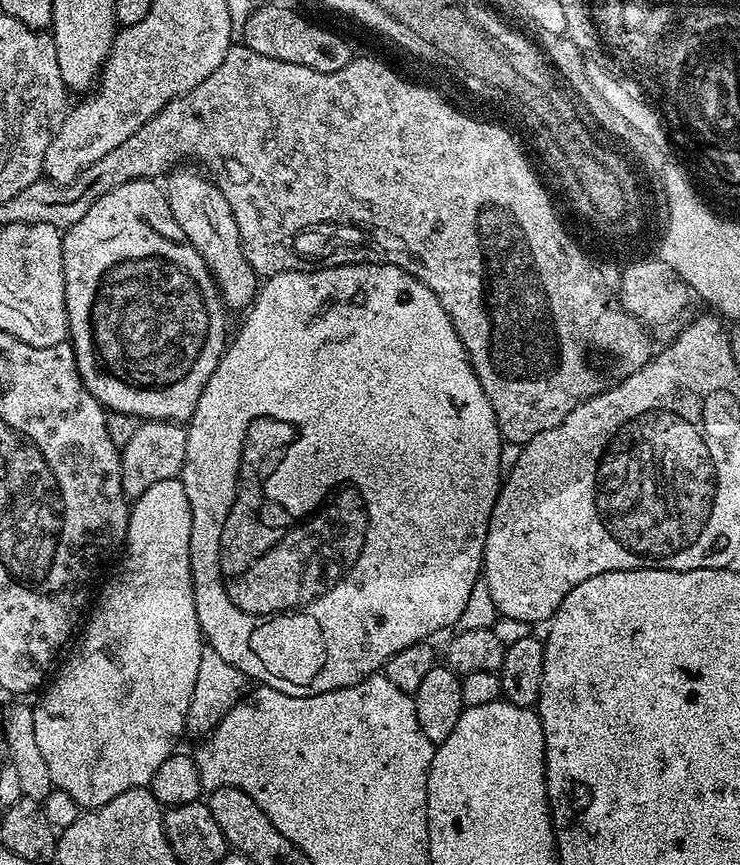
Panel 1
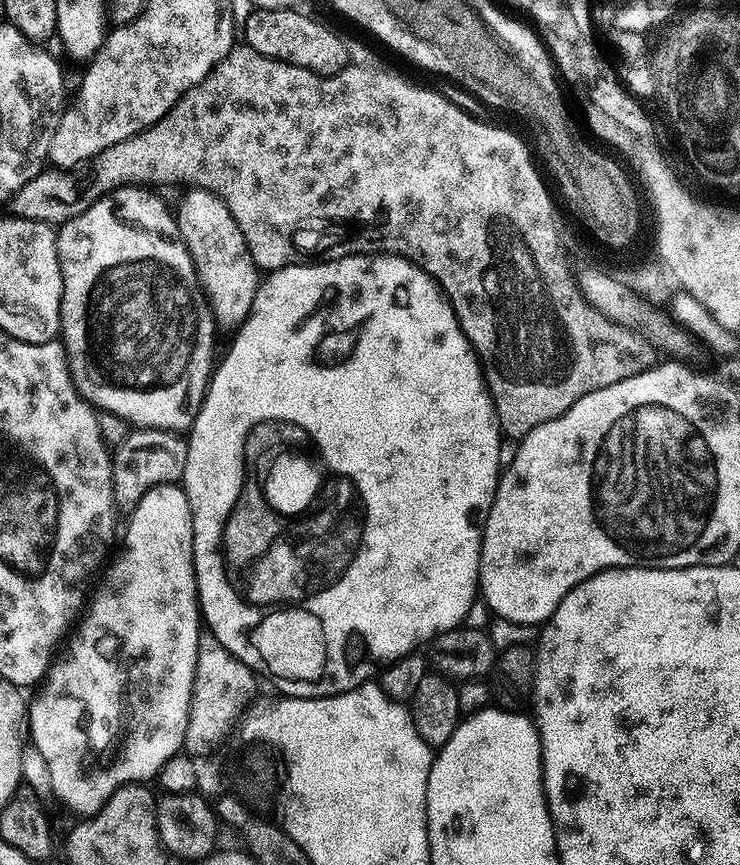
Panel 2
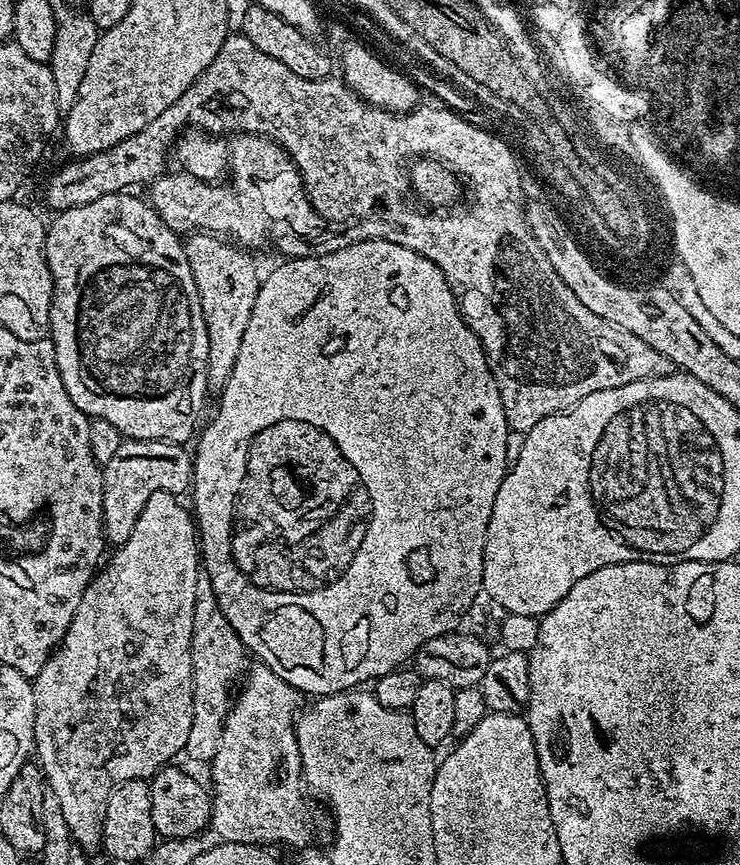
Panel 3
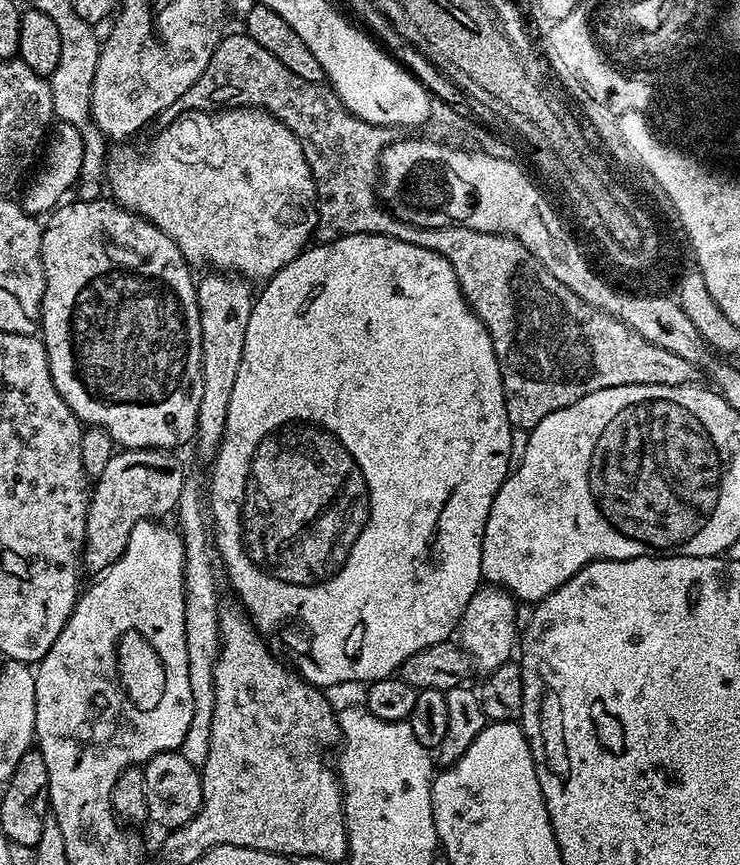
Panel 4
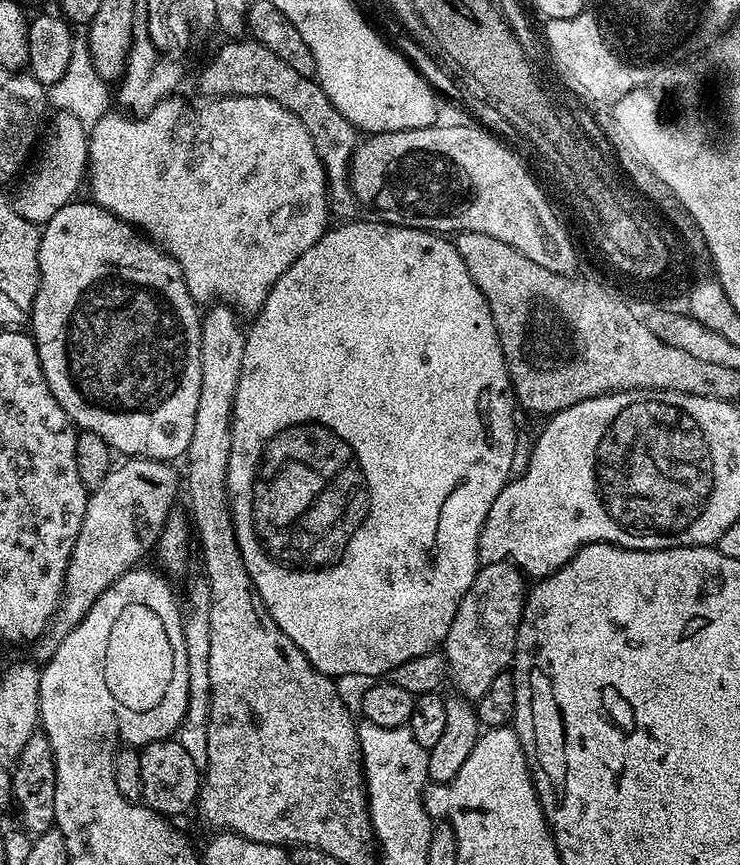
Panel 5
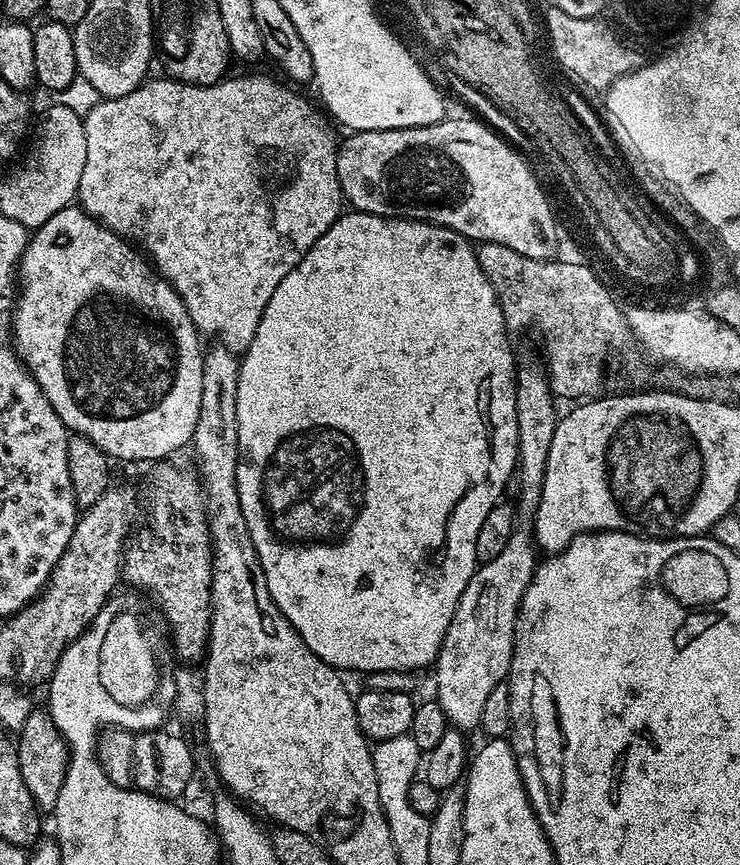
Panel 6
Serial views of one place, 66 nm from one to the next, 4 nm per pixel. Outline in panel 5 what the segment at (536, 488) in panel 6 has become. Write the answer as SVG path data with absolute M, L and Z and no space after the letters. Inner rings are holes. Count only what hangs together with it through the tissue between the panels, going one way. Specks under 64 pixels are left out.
M511 562L483 565L477 571L470 590L466 590L458 606L458 614L454 614L454 622L450 622L442 655L448 662L450 684L467 700L480 700L482 694L490 690L490 682L494 682L494 678L498 678L498 674L505 672L512 663L518 626L524 615L526 584L524 588L523 578L521 569Z

